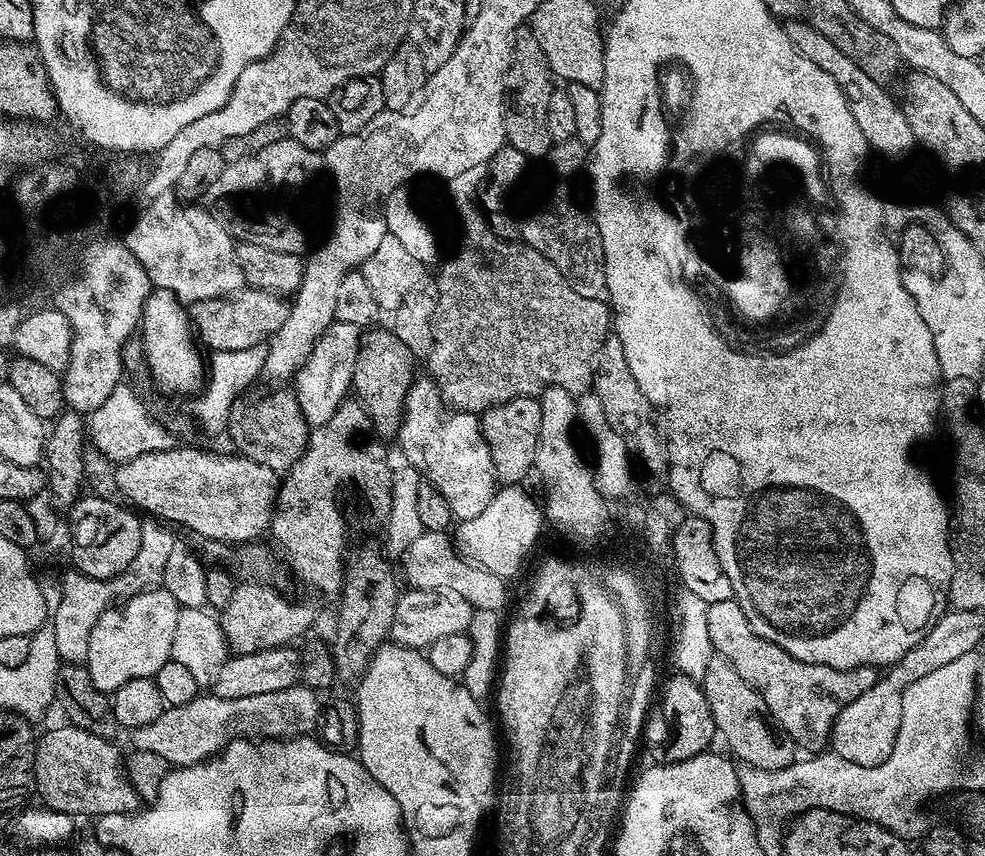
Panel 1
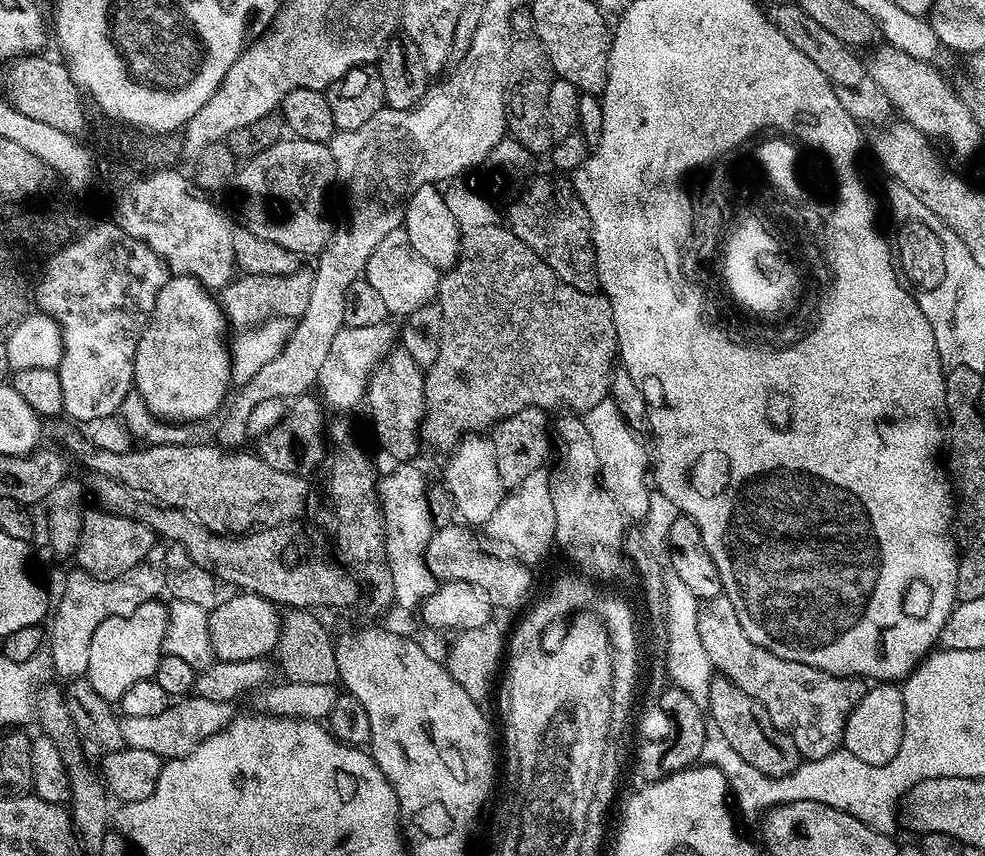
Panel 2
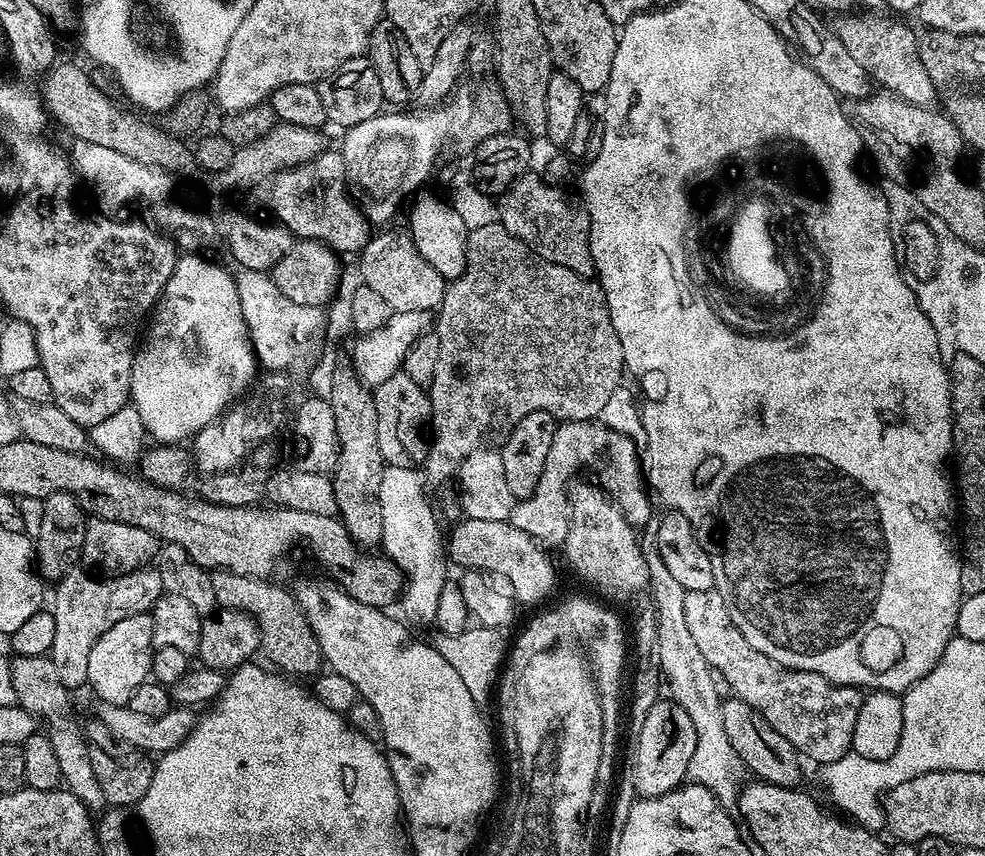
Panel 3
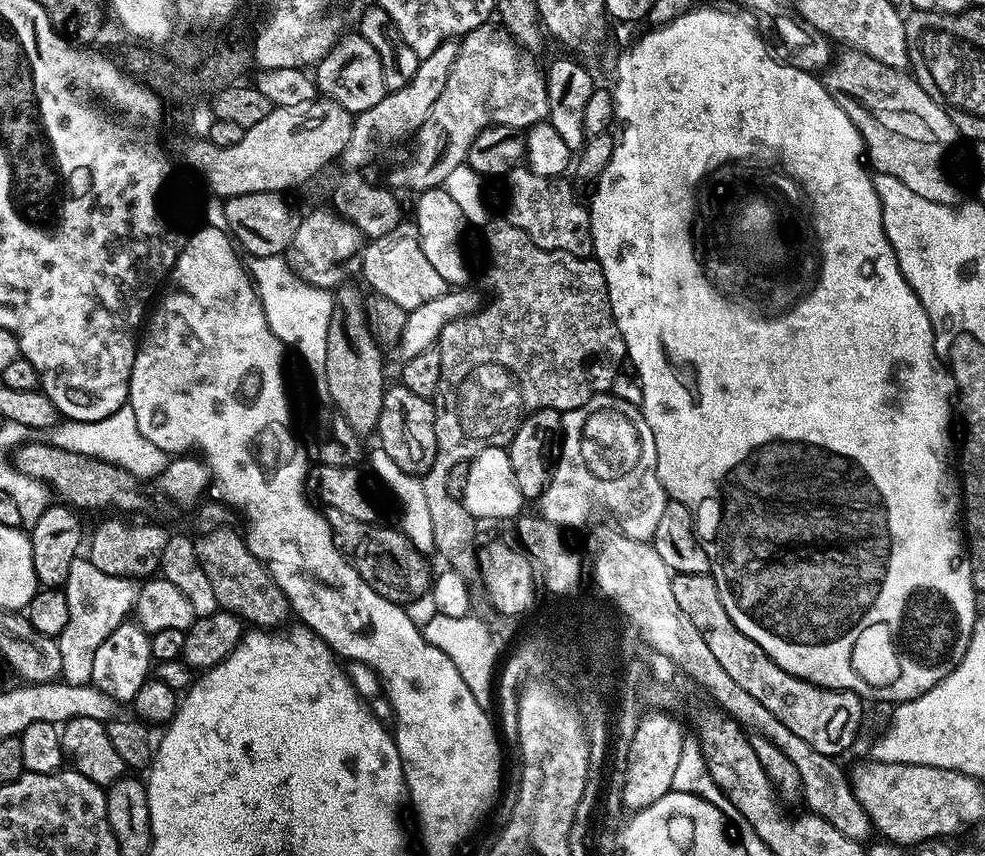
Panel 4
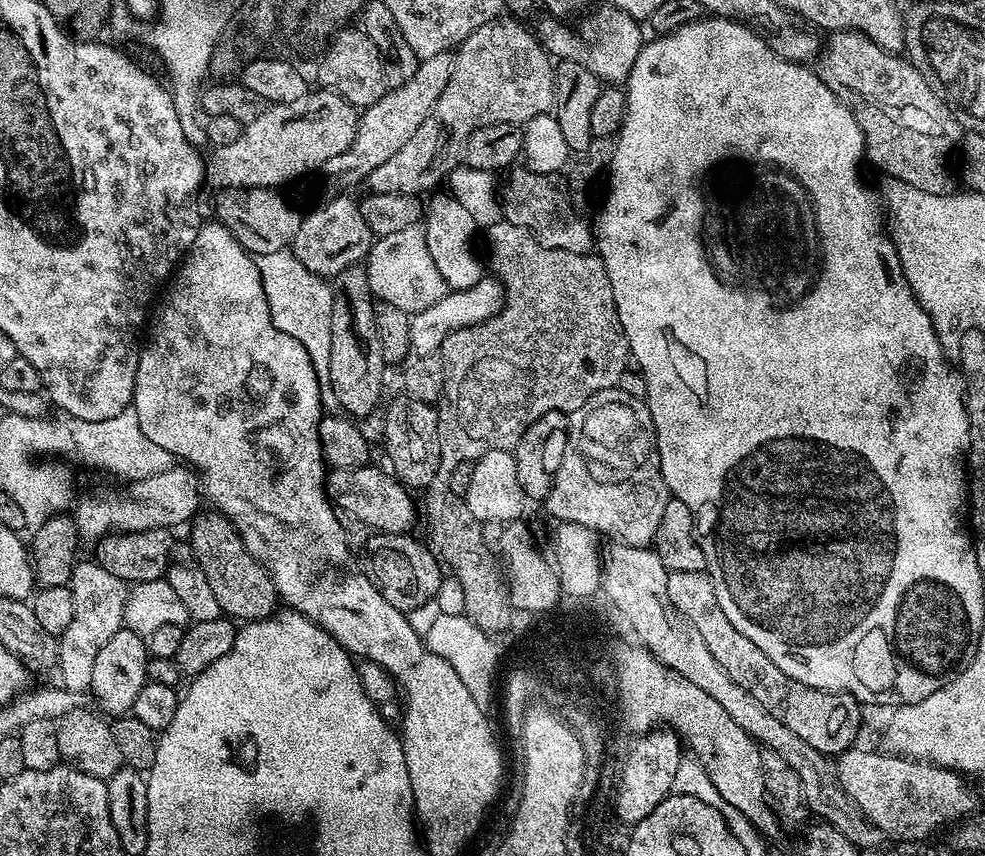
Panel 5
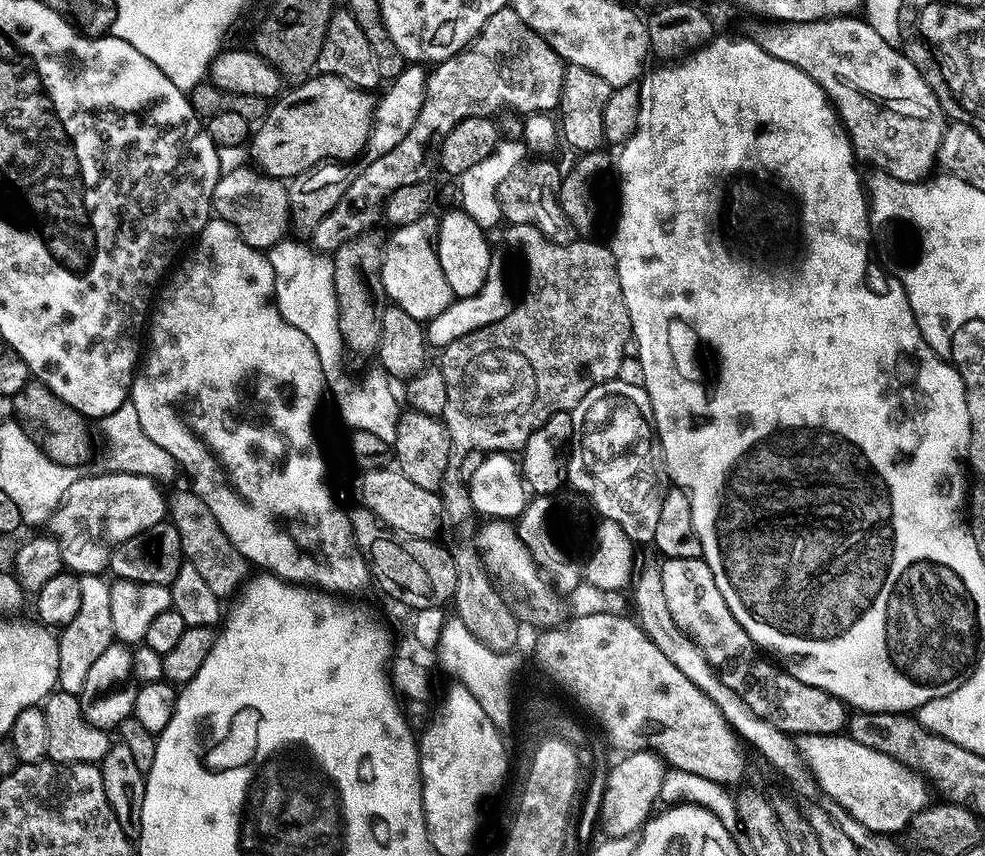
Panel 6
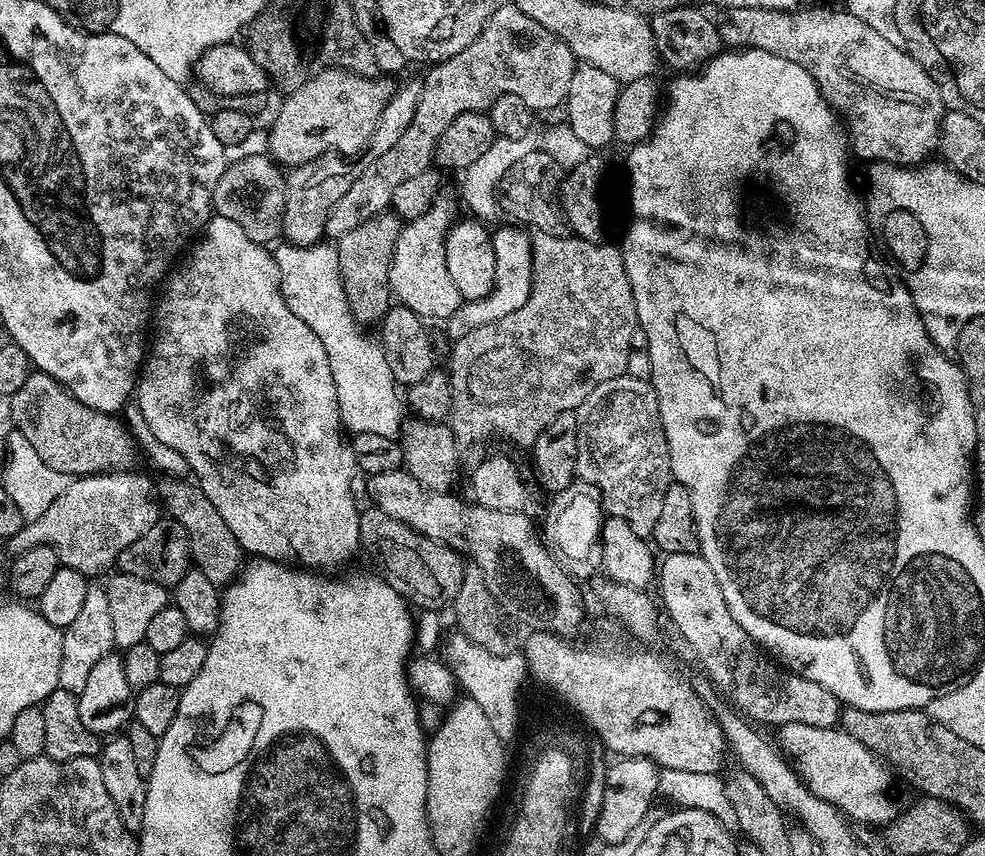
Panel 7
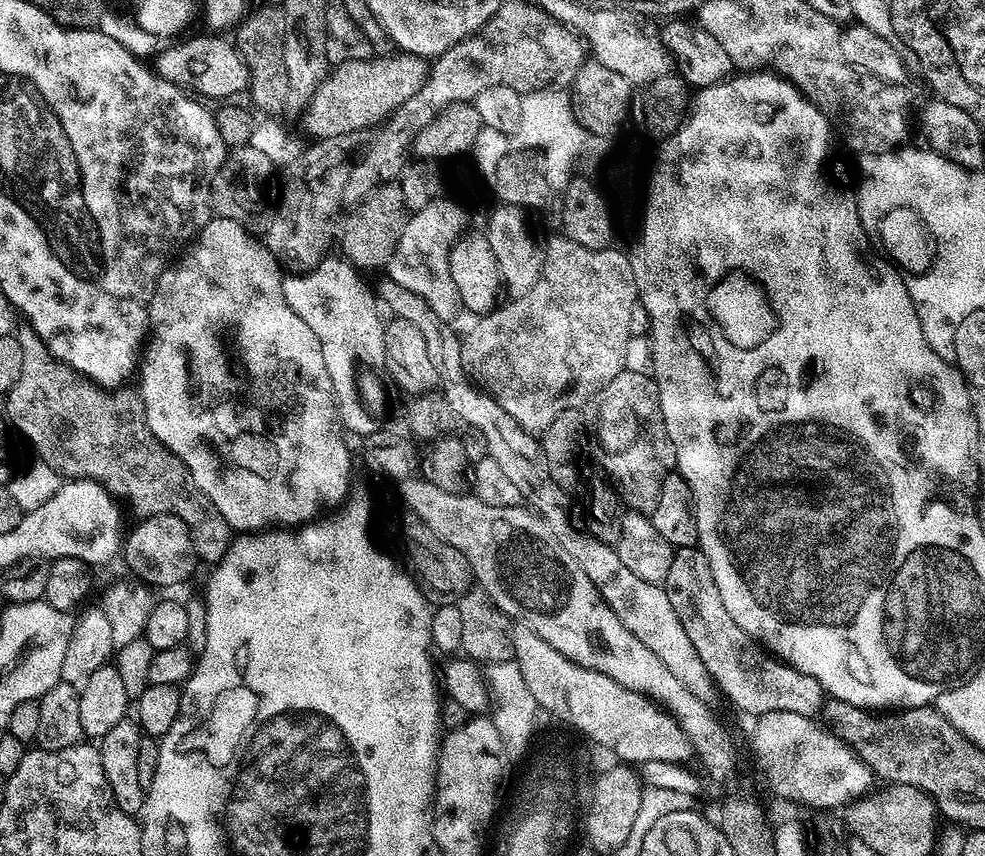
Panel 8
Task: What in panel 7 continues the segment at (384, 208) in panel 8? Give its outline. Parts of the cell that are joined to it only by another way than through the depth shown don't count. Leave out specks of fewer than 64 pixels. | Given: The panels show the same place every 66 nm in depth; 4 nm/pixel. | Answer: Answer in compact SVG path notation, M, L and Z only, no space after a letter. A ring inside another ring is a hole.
M387 210L379 216L362 222L361 225L342 234L338 239L336 253L342 274L342 286L346 290L346 298L348 299L348 311L351 319L361 325L363 325L362 323L375 325L383 320L384 313L390 307L388 267L392 261L392 252L396 249L401 227L400 216L392 210Z

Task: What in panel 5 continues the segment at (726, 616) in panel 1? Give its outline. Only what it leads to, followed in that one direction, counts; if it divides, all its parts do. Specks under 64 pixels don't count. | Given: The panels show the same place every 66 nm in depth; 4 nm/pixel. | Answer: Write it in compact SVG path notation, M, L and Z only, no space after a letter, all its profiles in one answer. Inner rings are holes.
M704 572L669 573L665 595L670 599L671 607L681 617L689 616L687 619L698 625L705 642L723 661L730 678L736 680L743 690L748 690L758 698L766 706L766 710L777 716L799 738L831 758L839 757L840 753L848 751L857 743L861 701L848 692L823 692L820 688L811 688L790 679L778 670L778 666L774 666L774 662L770 662L765 652L758 650L758 646L750 642L750 638L746 638L746 634L735 630L724 632L726 621L716 601L711 579Z

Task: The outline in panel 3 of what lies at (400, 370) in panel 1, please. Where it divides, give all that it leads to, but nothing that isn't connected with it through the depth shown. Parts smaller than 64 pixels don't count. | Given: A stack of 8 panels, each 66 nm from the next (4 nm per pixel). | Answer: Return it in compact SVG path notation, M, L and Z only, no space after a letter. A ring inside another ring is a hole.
M401 370L390 374L381 384L375 385L374 395L378 410L378 450L382 450L385 465L423 465L426 455L426 425L432 411L425 385L414 382L414 379Z

